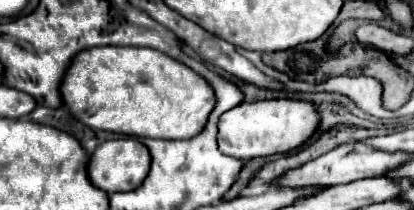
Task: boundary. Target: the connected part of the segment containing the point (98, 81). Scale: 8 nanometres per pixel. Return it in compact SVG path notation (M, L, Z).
M100 46L86 48L78 52L70 68L66 70L60 82L60 94L64 108L88 128L108 130L126 136L140 138L164 138L164 140L182 140L196 136L214 108L214 92L204 78L192 74L182 62L174 62L166 54L154 48L128 48L128 46Z

